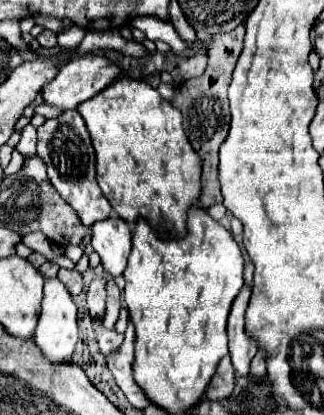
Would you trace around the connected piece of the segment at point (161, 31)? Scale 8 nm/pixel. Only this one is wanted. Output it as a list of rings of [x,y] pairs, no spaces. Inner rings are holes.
[[[155,16],[135,18],[133,20],[133,28],[139,28],[141,32],[145,32],[145,36],[149,40],[153,40],[153,42],[157,42],[157,40],[167,42],[173,48],[175,54],[181,54],[181,52],[189,50],[189,44],[177,36],[177,30],[173,28],[173,24],[163,22],[159,18],[155,18]]]

